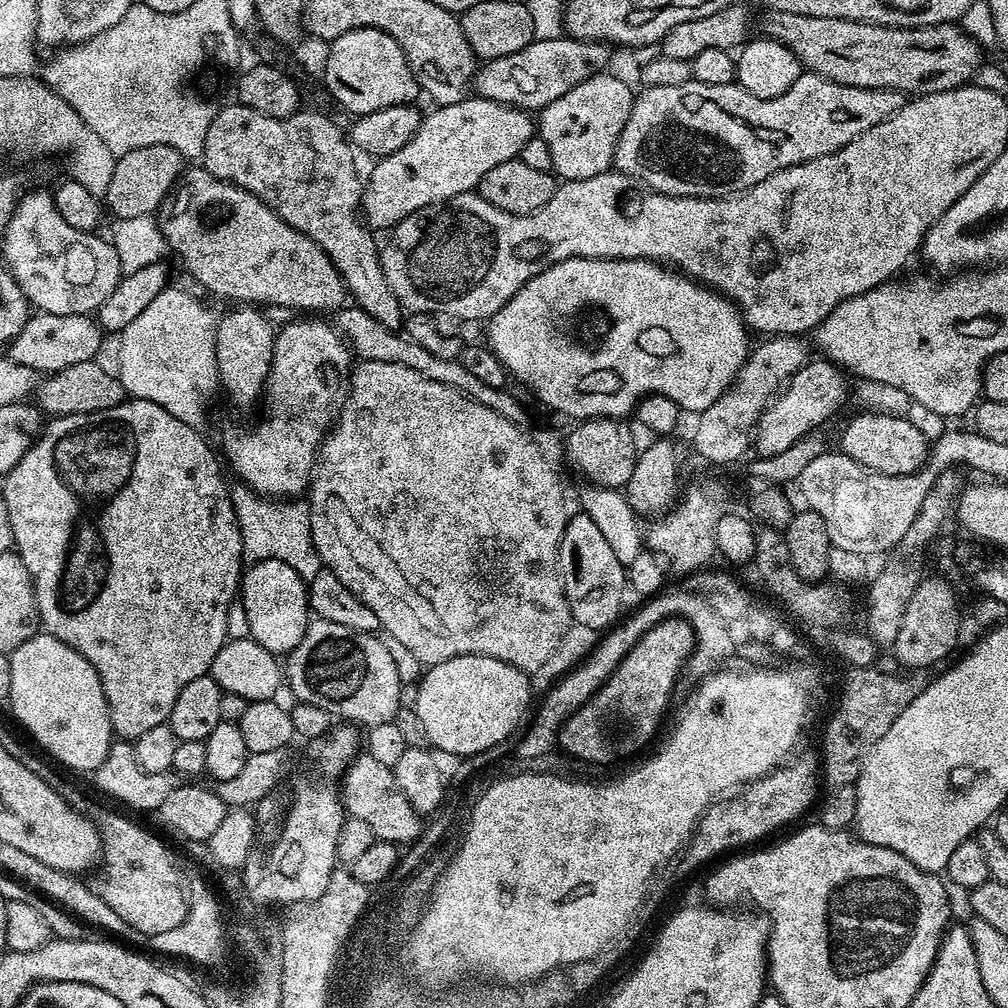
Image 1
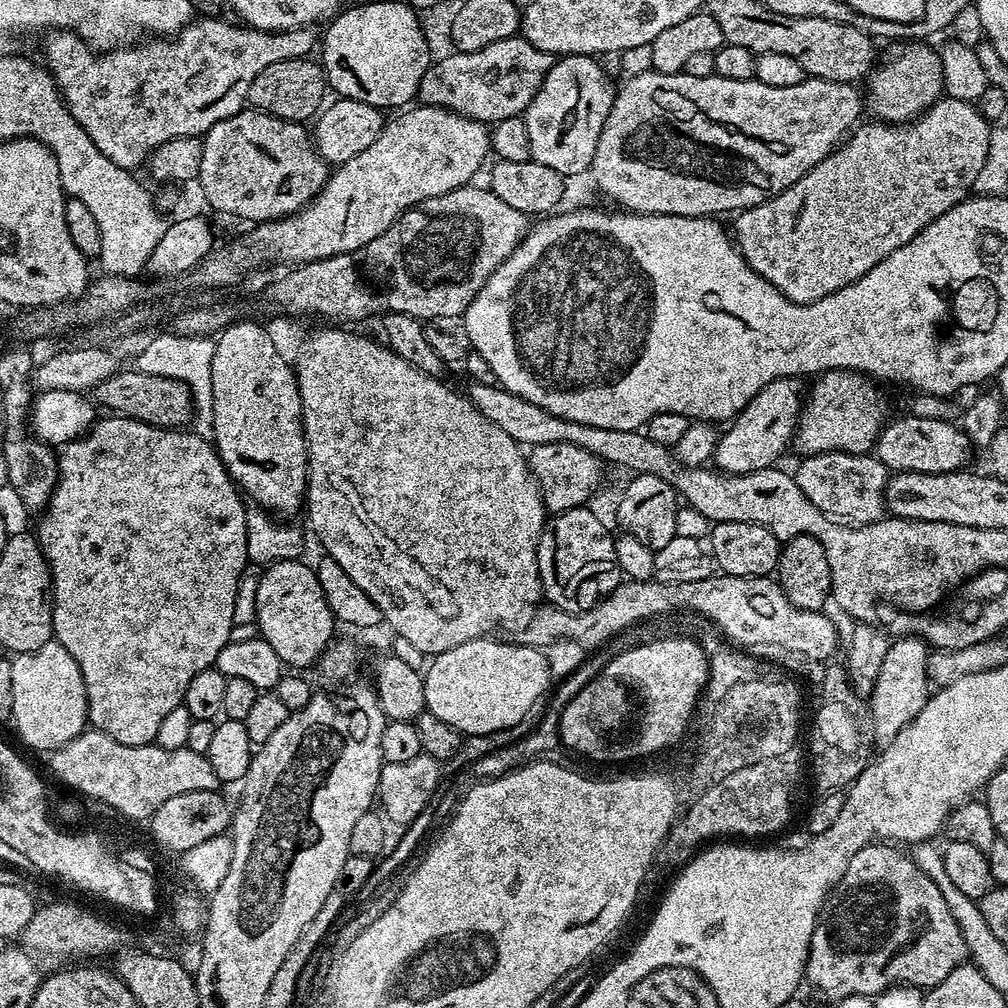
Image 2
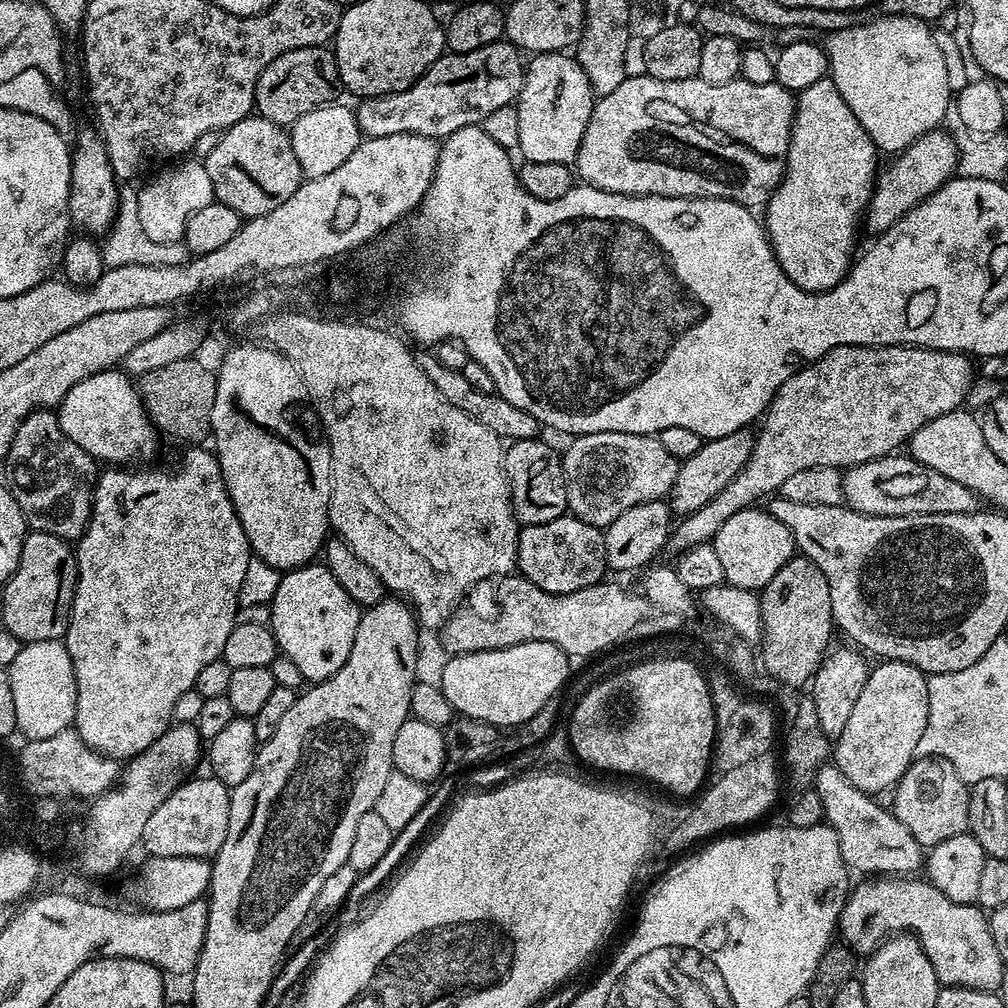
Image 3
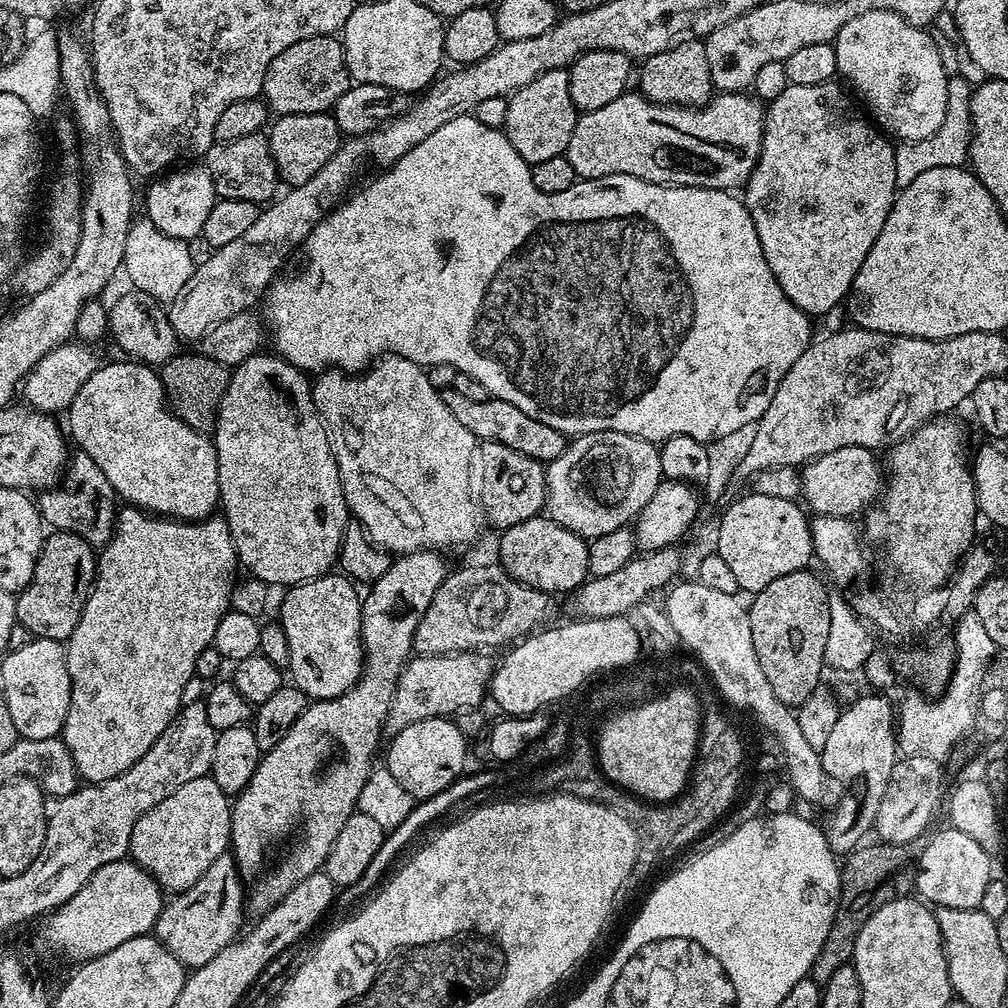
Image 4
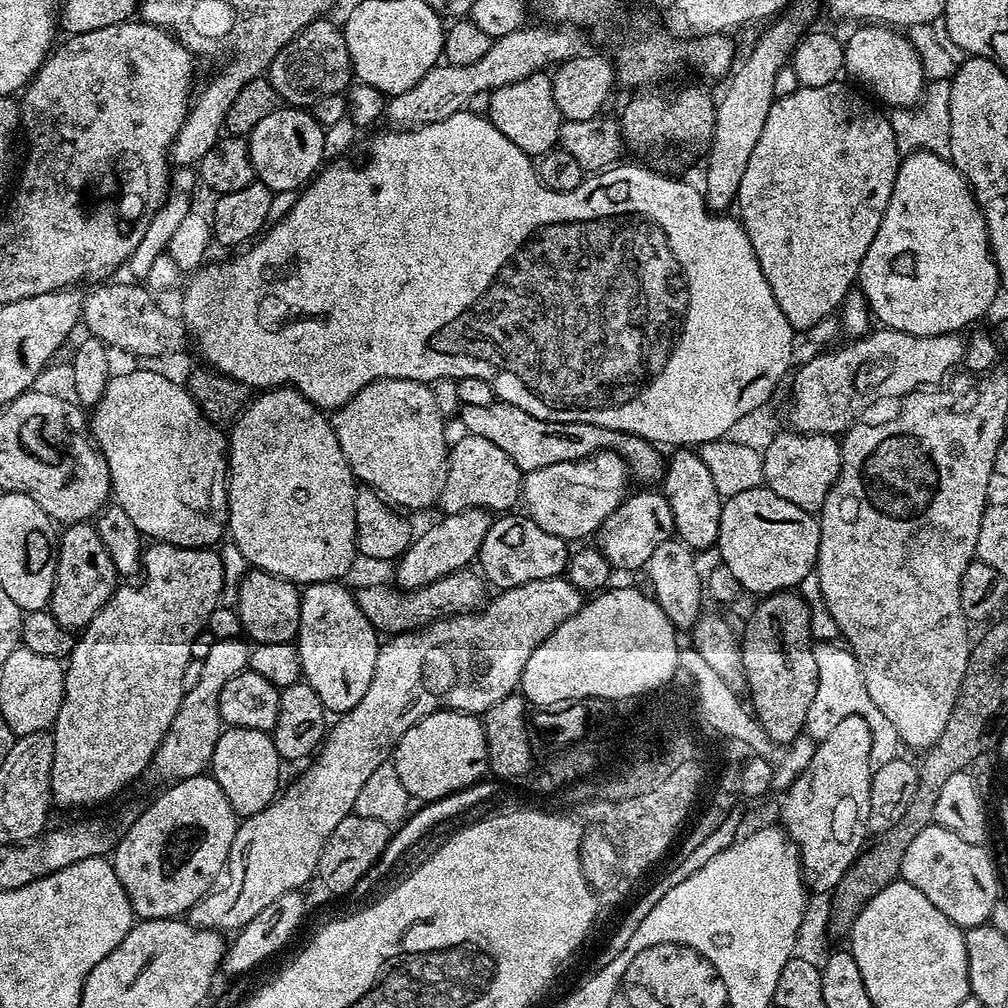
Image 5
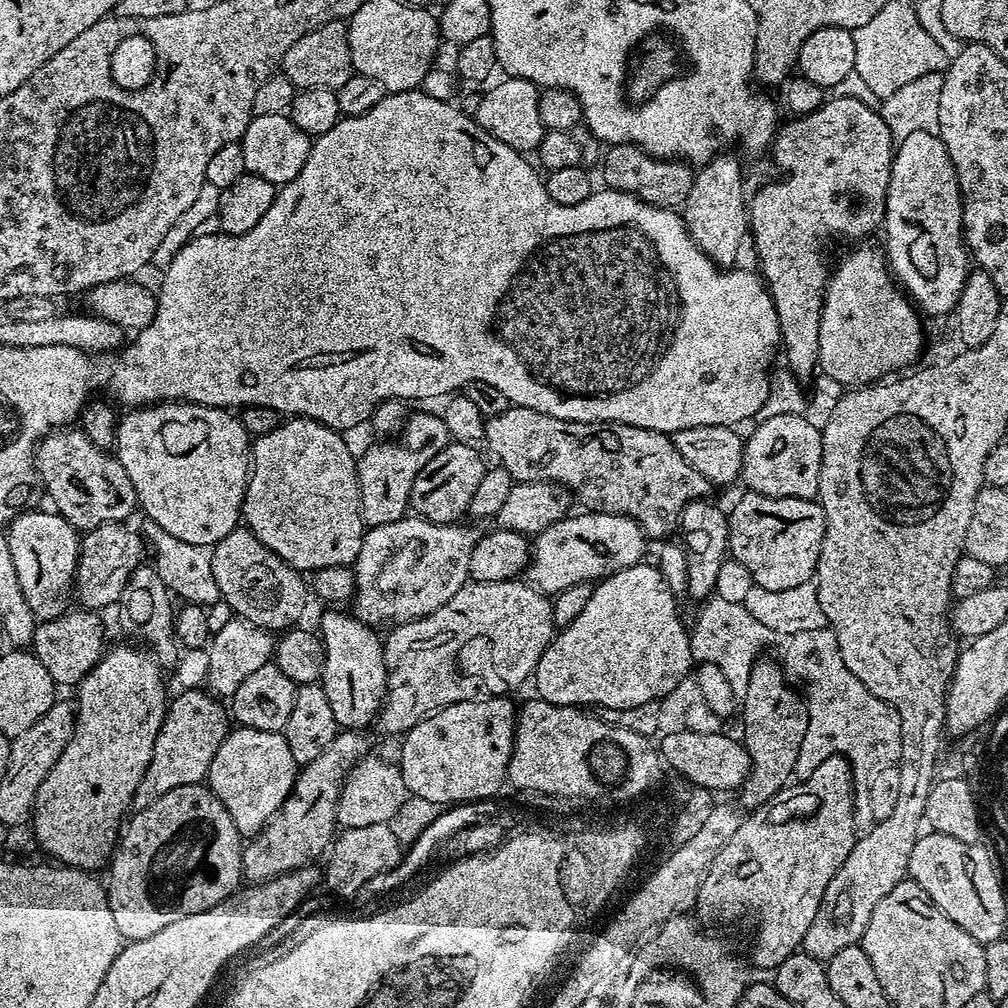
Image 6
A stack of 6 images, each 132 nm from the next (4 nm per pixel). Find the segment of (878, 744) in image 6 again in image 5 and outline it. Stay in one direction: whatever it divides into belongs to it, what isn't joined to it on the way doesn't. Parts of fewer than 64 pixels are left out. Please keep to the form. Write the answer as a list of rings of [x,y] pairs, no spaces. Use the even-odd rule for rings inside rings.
[[[820,642],[813,647],[812,652],[818,664],[818,686],[814,702],[810,705],[807,735],[819,742],[826,738],[826,734],[830,734],[830,730],[834,730],[834,726],[838,726],[838,722],[842,722],[842,718],[860,716],[870,726],[873,765],[897,759],[902,752],[898,730],[894,730],[894,722],[890,722],[890,718],[886,718],[886,714],[878,710],[874,698],[870,698],[862,670],[852,651],[840,642]]]

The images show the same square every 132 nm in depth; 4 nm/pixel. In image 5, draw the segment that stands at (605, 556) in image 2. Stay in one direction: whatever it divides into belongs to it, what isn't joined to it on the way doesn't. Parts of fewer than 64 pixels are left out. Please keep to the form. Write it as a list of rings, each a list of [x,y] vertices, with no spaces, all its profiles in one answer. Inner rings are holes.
[[[516,514],[497,515],[490,530],[486,530],[486,538],[482,538],[478,568],[485,581],[493,589],[503,590],[526,582],[564,576],[570,557],[569,541],[546,534],[546,530],[542,530],[542,526],[538,526],[538,522],[531,520],[527,514],[512,515]]]

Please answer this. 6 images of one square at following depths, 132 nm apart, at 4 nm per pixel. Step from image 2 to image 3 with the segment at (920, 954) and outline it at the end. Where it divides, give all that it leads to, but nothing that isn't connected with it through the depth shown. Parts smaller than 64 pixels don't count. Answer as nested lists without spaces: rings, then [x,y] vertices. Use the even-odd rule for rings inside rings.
[[[868,878],[865,880],[868,880],[865,884],[860,884],[857,888],[855,885],[849,891],[844,909],[840,911],[838,936],[849,949],[857,953],[871,954],[888,939],[890,934],[911,933],[919,940],[922,950],[926,950],[926,958],[930,958],[930,966],[934,966],[934,974],[940,979],[941,985],[999,993],[1002,974],[1006,970],[1006,961],[994,946],[994,937],[990,934],[985,909],[976,904],[950,902],[950,898],[942,894],[942,890],[938,890],[924,878]]]

